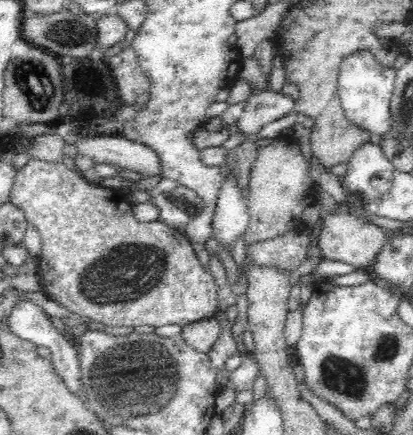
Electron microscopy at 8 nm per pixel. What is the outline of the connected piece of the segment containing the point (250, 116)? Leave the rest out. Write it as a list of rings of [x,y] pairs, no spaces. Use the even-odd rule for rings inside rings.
[[[251,87],[252,94],[244,102],[243,113],[236,121],[239,133],[257,133],[264,125],[275,119],[288,115],[289,111],[293,111],[295,102],[291,96],[282,94],[281,92],[275,92],[270,89],[261,89],[261,91],[255,91]]]

